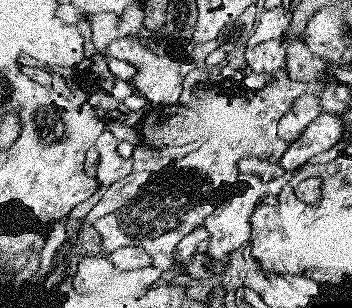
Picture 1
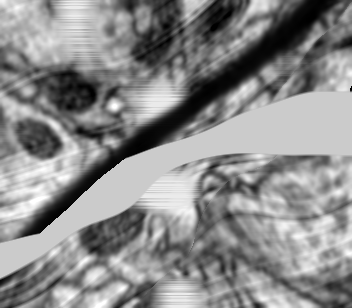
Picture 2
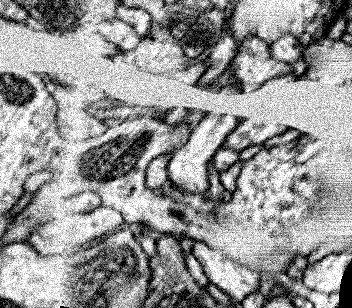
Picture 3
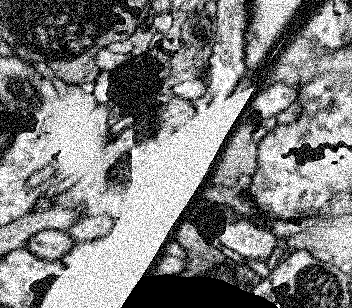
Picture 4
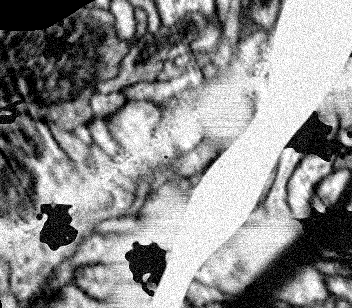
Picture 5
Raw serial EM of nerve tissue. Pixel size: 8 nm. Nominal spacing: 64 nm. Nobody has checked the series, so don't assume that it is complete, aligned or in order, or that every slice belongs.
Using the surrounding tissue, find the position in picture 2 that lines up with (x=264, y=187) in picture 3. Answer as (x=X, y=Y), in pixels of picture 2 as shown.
(x=300, y=206)

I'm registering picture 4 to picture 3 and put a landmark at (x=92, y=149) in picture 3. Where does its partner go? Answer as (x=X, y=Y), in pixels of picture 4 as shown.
(x=107, y=162)

